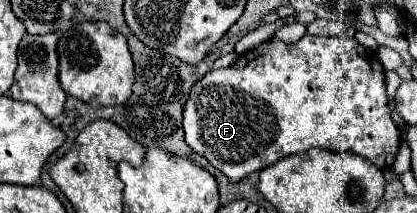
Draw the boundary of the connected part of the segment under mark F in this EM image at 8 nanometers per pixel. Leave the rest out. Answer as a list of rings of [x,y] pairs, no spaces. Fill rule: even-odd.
[[[307,33],[297,43],[269,39],[239,55],[231,67],[211,69],[191,89],[183,109],[183,129],[187,145],[231,181],[241,181],[249,173],[313,147],[351,151],[379,169],[387,169],[393,165],[401,143],[401,133],[391,119],[387,103],[385,71],[373,49],[349,37],[315,37]]]

